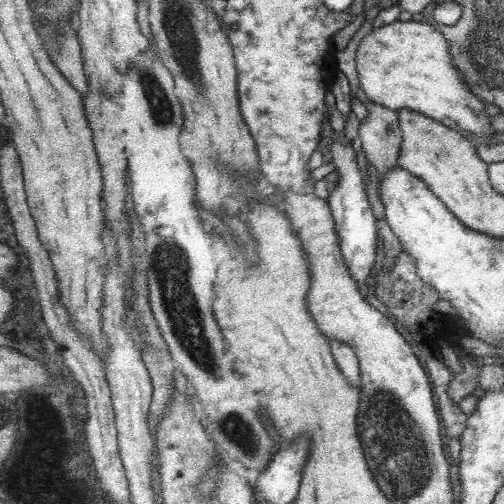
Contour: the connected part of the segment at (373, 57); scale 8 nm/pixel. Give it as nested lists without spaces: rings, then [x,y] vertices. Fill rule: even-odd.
[[[395,20],[392,23],[382,25],[373,29],[373,31],[369,31],[361,38],[355,50],[355,62],[358,88],[365,93],[372,104],[380,105],[393,110],[393,112],[401,109],[413,110],[417,114],[443,123],[450,129],[462,128],[467,130],[471,134],[475,134],[473,142],[476,146],[497,144],[497,141],[493,138],[497,132],[491,128],[490,116],[483,109],[485,102],[477,99],[476,95],[465,86],[450,53],[448,40],[435,27],[422,21],[411,20]]]

